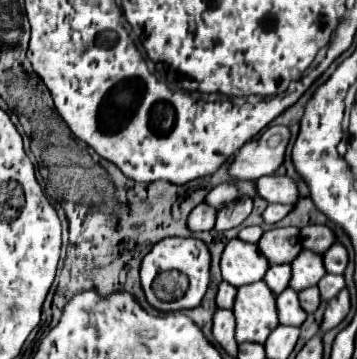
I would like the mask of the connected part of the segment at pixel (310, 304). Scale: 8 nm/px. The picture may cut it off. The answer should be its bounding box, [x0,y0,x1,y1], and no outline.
[298,286,320,314]

